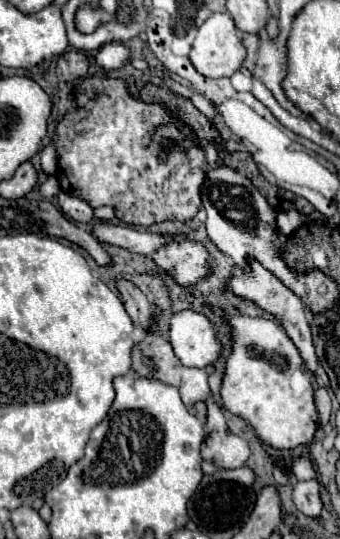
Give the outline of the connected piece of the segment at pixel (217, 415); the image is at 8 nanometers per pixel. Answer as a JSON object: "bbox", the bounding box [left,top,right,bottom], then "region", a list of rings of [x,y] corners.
{"bbox":[202,394,250,468],"region":[[[210,394],[206,400],[208,422],[206,440],[202,444],[202,458],[214,460],[220,468],[240,468],[250,458],[250,448],[242,438],[228,432],[224,414],[212,398],[214,394]]]}

